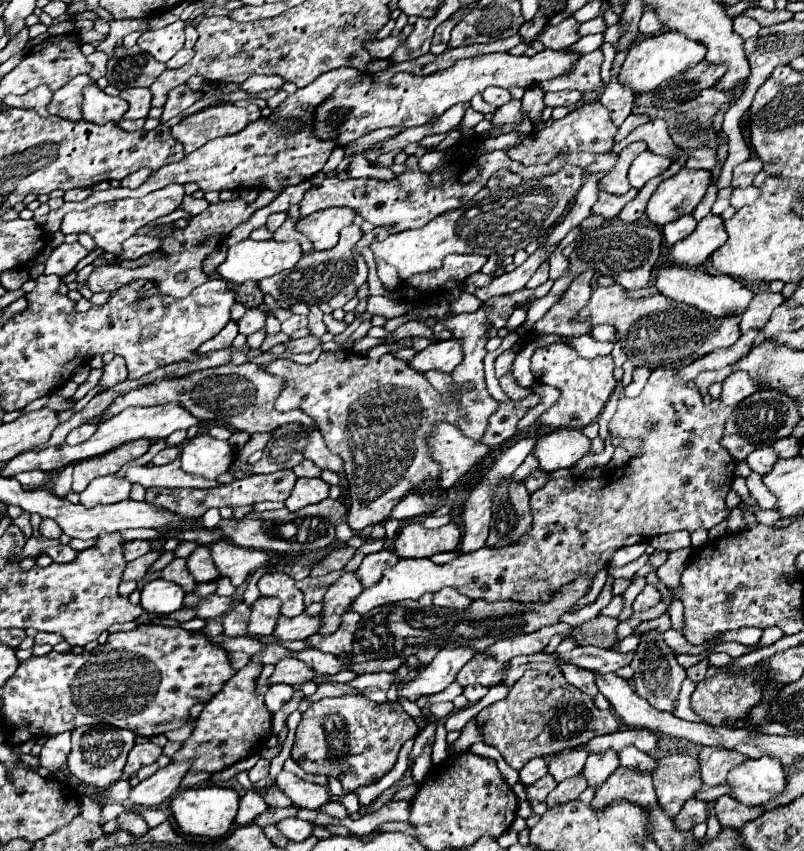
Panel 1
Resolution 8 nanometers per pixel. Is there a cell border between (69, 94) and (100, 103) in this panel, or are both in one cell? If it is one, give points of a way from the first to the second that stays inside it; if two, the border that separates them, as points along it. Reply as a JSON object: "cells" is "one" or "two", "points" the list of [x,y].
{"cells":"two","points":[[83,118],[81,112],[83,90],[86,85],[92,84],[93,82]]}

